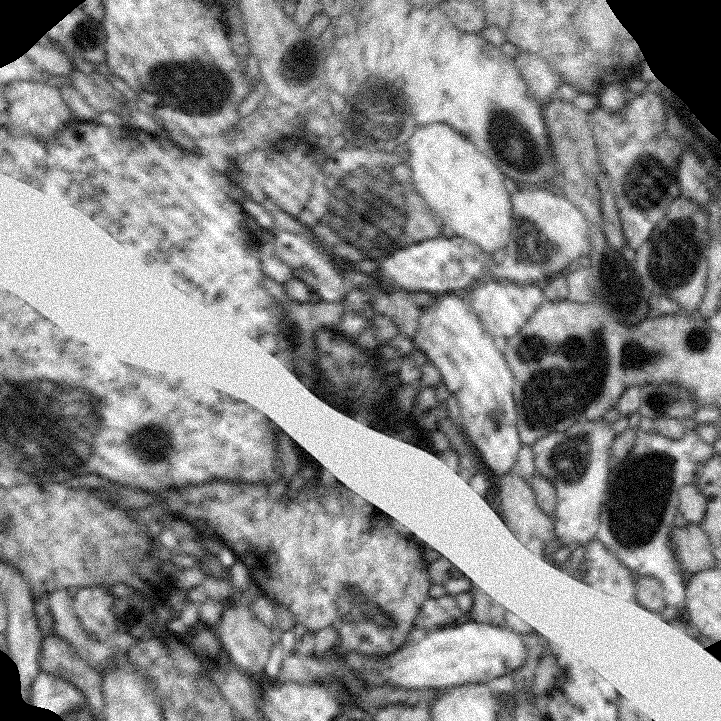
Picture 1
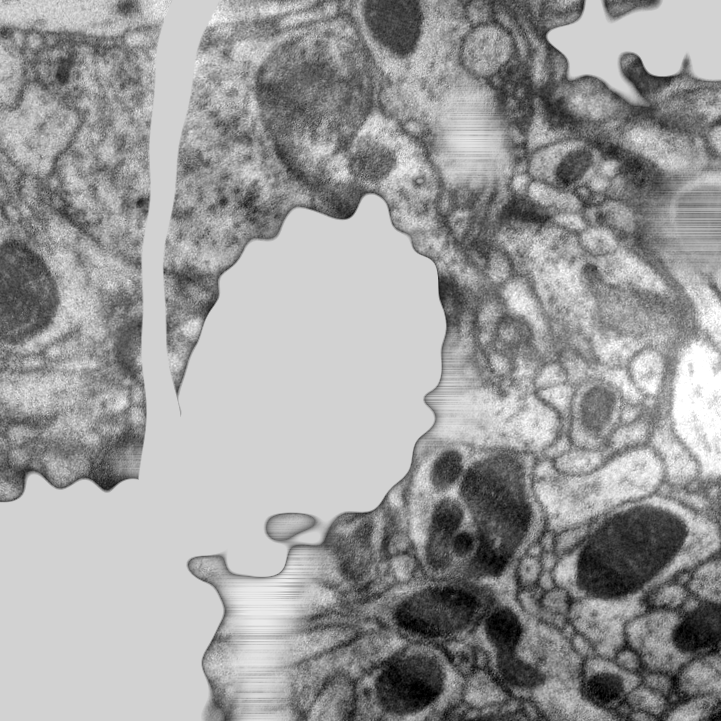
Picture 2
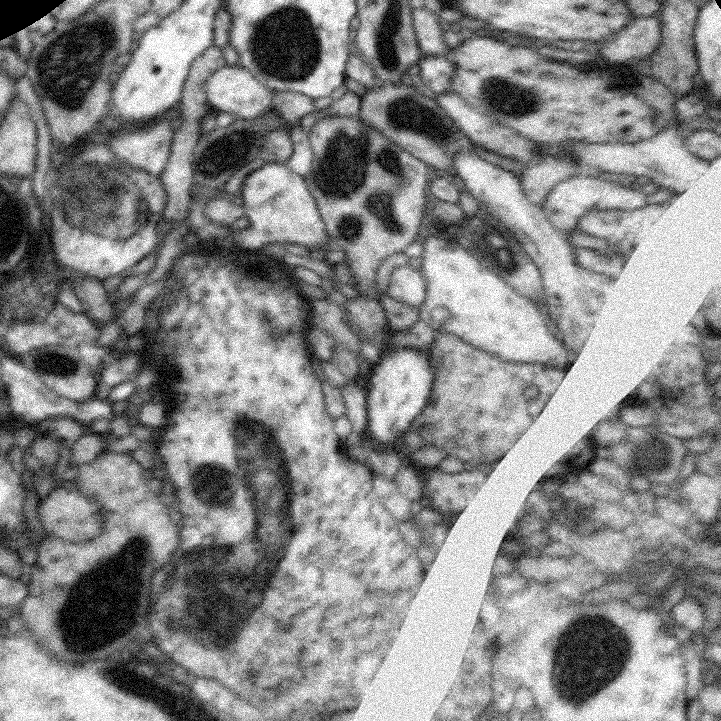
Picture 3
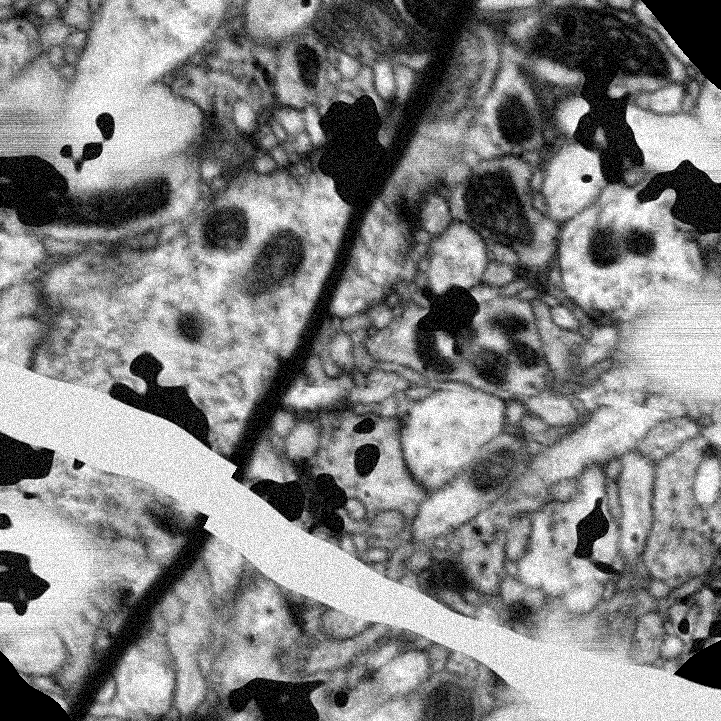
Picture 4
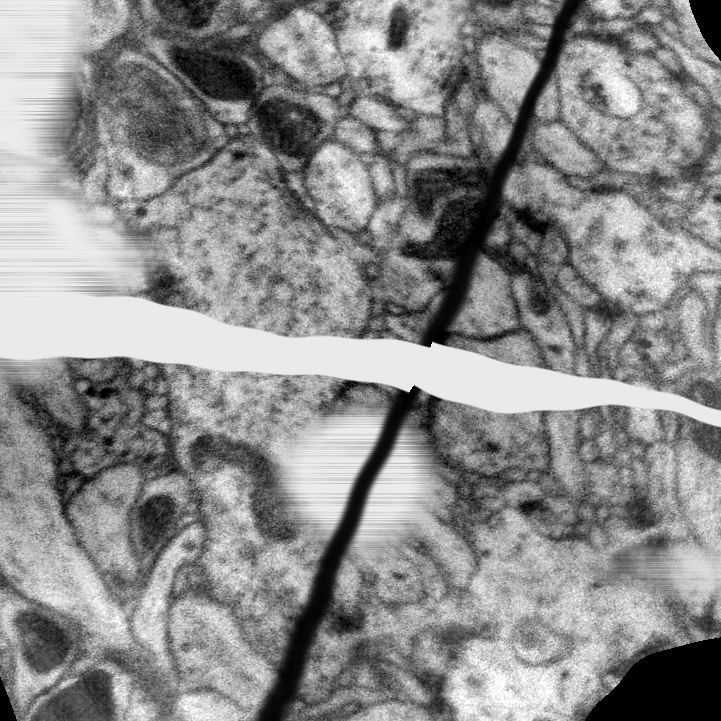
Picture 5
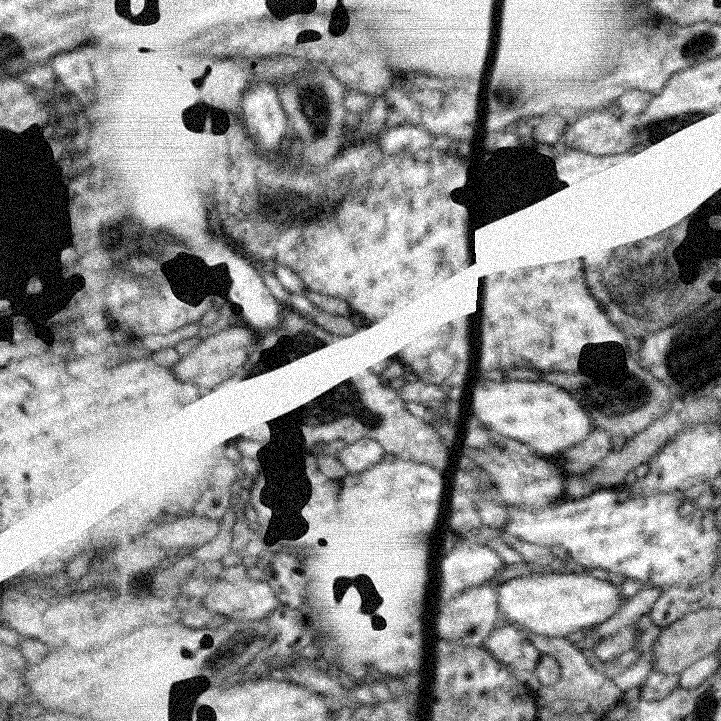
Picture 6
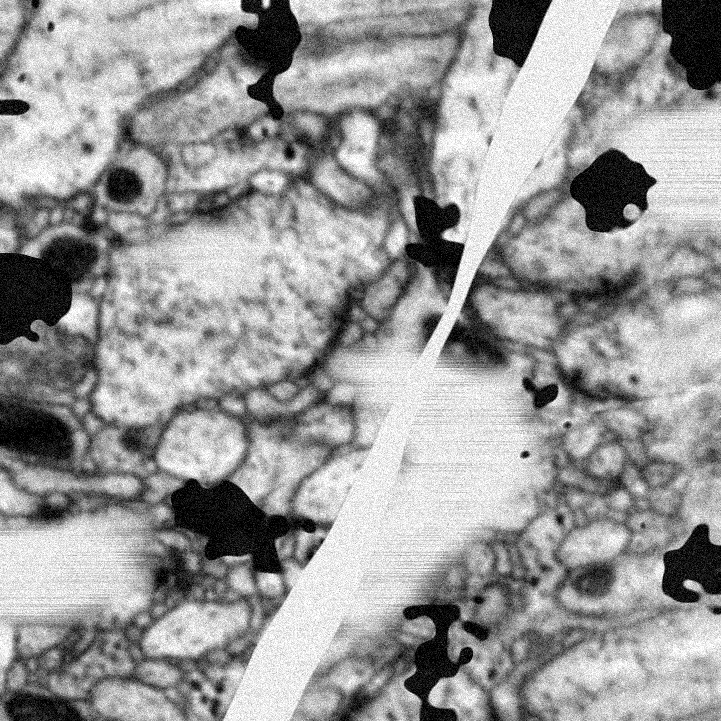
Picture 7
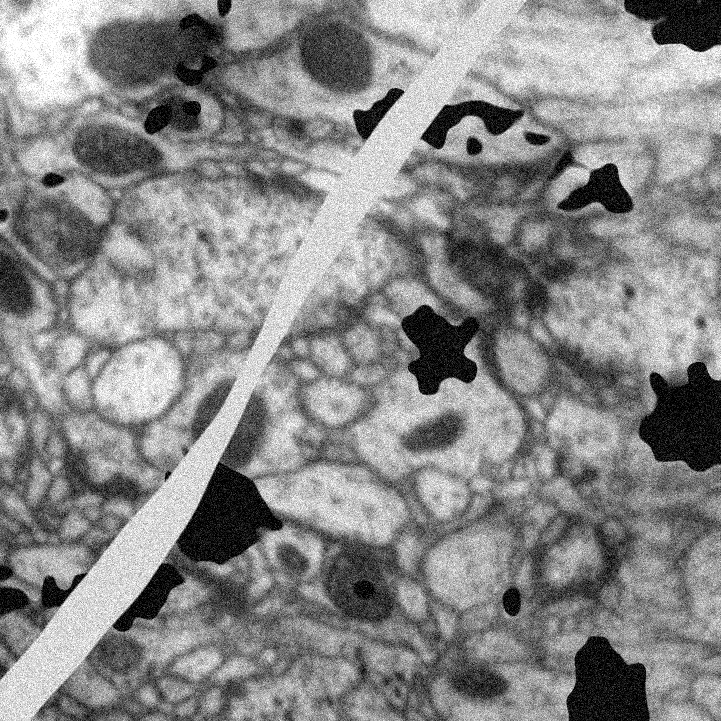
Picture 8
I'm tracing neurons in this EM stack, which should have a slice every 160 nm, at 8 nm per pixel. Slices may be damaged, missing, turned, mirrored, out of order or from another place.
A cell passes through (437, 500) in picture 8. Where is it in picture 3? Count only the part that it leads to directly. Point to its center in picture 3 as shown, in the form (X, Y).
(407, 283)

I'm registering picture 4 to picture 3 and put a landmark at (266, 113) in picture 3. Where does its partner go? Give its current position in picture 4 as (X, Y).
(539, 236)

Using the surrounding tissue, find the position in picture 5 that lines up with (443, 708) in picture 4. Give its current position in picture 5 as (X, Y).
(711, 449)

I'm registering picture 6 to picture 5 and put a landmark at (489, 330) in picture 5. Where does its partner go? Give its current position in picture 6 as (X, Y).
(339, 503)

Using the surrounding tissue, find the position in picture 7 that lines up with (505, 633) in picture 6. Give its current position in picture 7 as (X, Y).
(331, 672)

